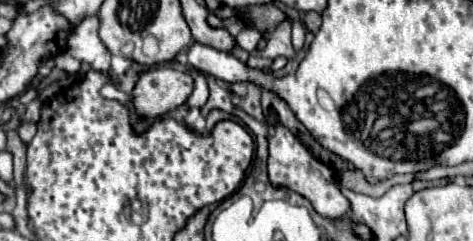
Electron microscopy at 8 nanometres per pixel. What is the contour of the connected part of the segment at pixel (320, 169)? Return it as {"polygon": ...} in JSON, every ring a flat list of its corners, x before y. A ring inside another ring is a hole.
{"polygon":[[270,109,270,115,274,117,274,123,270,125,270,133,268,133,268,179,272,183,272,187,280,189,290,189,294,193,300,193,302,197,306,197,314,211,326,219,342,219,348,217,350,213,350,201,342,195,338,179,334,177,334,171,324,165,322,161,318,161,294,135,290,129,286,129,280,121,278,115,274,113,274,109]]}

